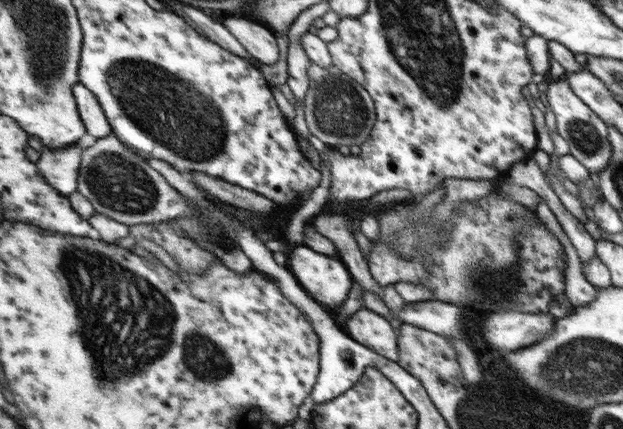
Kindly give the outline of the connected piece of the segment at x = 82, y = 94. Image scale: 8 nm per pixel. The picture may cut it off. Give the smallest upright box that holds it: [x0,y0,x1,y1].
[73,82,113,139]

